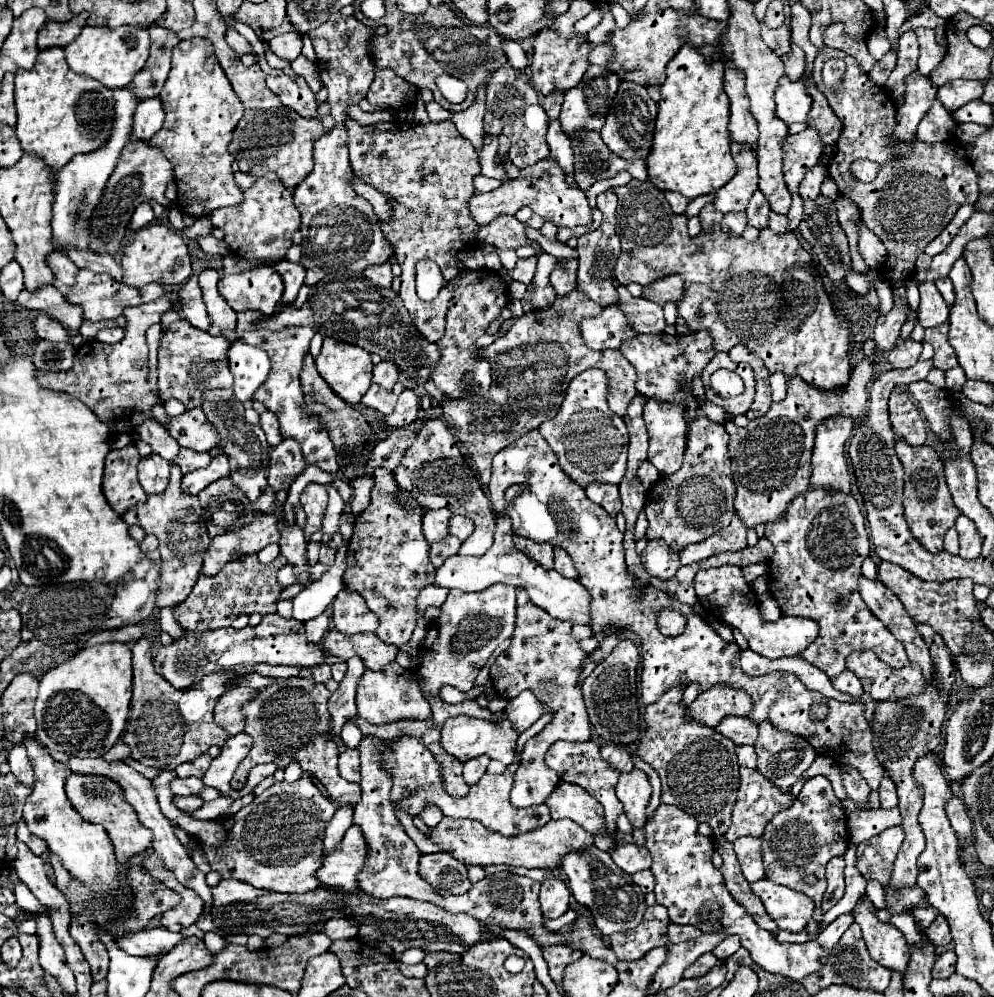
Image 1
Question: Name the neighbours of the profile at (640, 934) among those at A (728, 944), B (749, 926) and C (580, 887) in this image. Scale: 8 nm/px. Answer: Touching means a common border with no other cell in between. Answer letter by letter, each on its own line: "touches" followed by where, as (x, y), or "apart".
A: apart
B: touches (667, 912)
C: touches (627, 929)

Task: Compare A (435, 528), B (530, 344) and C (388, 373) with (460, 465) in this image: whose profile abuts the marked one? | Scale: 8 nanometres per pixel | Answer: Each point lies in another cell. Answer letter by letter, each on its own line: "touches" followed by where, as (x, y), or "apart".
A: touches (442, 507)
B: touches (450, 430)
C: apart

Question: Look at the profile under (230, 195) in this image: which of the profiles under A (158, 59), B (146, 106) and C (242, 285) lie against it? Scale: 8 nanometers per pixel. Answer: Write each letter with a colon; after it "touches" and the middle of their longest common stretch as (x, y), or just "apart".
A: touches (169, 67)
B: touches (164, 118)
C: apart

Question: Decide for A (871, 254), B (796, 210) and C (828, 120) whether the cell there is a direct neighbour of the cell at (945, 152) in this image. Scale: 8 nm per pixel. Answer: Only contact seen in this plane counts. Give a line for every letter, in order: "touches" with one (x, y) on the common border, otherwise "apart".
A: touches (878, 237)
B: apart
C: touches (831, 108)

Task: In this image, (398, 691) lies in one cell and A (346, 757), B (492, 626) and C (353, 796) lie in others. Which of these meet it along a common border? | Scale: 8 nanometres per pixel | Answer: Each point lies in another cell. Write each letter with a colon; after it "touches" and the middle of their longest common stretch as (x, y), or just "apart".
A: apart
B: touches (418, 684)
C: apart

